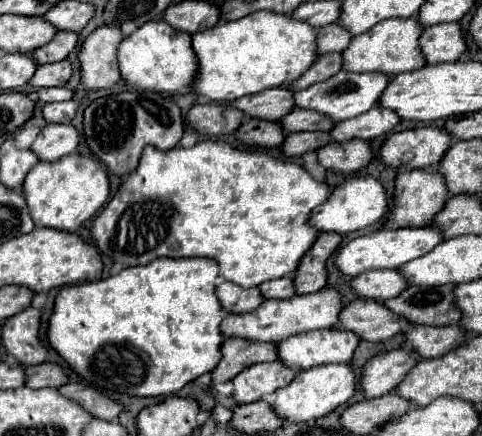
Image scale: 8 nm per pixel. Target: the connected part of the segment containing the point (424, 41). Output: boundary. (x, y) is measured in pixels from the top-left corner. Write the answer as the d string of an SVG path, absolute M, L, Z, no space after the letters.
M440 23L426 27L420 35L420 51L428 65L458 61L466 43L458 23Z

